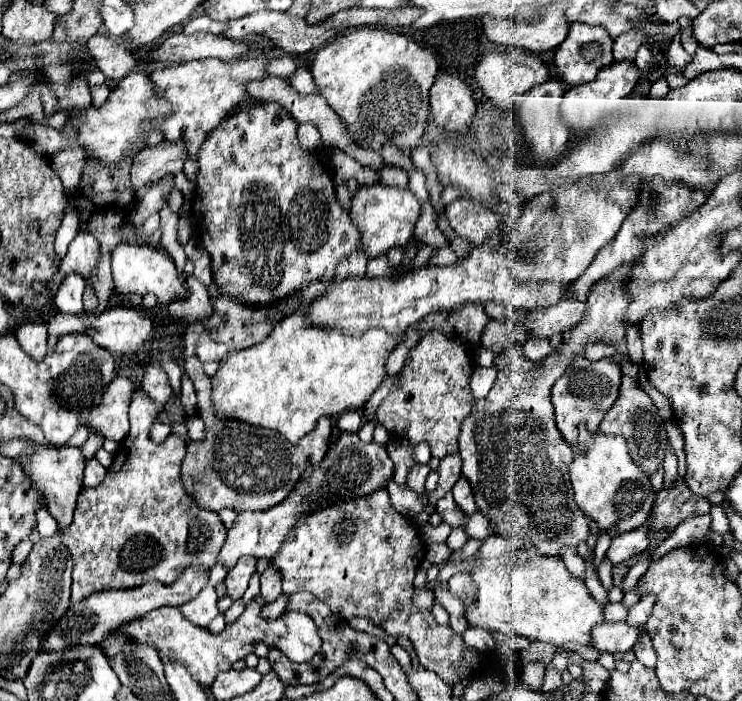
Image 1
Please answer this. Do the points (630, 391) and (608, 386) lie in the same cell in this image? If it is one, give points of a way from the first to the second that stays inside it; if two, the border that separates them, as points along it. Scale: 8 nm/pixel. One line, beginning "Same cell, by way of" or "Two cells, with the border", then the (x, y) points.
Two cells, with the border (598, 432), (605, 415), (611, 410), (619, 396), (622, 374)

